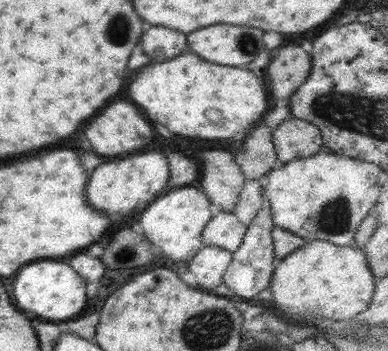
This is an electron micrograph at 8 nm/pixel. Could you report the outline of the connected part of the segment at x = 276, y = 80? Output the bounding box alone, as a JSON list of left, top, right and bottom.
[267,46,310,99]

